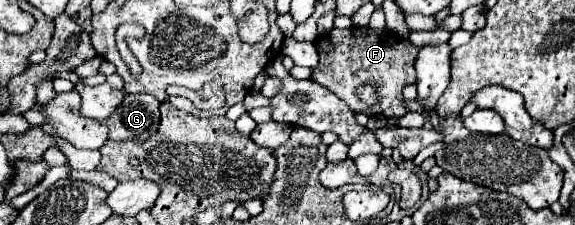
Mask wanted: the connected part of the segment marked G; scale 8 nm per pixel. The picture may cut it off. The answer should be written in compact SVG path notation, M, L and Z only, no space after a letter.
M125 95L123 103L103 123L109 127L109 139L111 141L135 141L135 143L143 143L143 141L147 141L149 137L153 137L157 133L159 121L161 121L159 101L153 95Z

